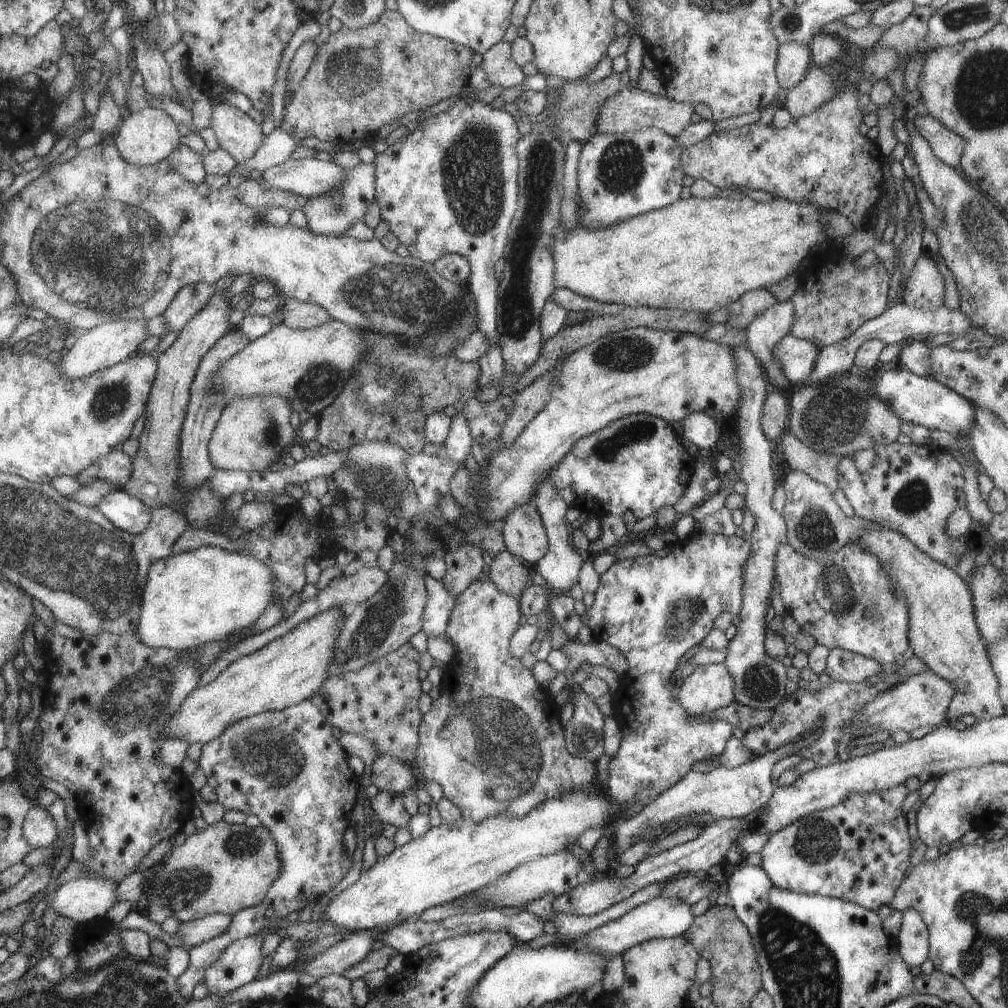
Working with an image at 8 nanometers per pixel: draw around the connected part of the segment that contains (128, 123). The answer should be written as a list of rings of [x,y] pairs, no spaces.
[[[148,107],[141,112],[131,113],[122,122],[122,126],[115,134],[116,146],[125,162],[134,166],[151,166],[167,159],[173,150],[180,145],[178,123],[163,110]]]

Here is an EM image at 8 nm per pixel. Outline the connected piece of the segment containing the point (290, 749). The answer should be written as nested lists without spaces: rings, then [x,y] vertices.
[[[312,698],[291,707],[255,714],[229,726],[219,738],[203,746],[198,767],[204,772],[208,784],[217,792],[220,803],[226,810],[236,810],[247,815],[255,815],[261,826],[273,836],[280,858],[280,874],[269,886],[261,902],[233,915],[231,926],[225,934],[214,937],[208,942],[197,944],[189,950],[189,967],[178,977],[179,990],[185,1000],[190,1001],[195,988],[205,978],[207,968],[219,960],[219,956],[231,947],[235,940],[253,936],[261,928],[269,928],[276,919],[283,918],[289,912],[298,912],[309,904],[309,900],[331,890],[347,874],[349,868],[343,868],[343,832],[349,826],[349,816],[355,806],[359,778],[351,772],[347,764],[348,755],[337,744],[331,734],[332,727],[323,718],[319,708],[313,705]]]

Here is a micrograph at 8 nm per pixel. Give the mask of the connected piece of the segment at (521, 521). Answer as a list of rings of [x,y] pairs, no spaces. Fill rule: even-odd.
[[[531,504],[517,506],[500,523],[504,549],[532,566],[548,549],[547,532],[543,532],[539,512]]]

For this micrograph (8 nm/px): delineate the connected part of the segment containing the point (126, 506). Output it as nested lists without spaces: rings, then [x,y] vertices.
[[[121,489],[109,492],[97,504],[97,508],[105,518],[109,518],[109,521],[113,522],[114,526],[119,526],[131,534],[142,534],[151,522],[152,508]]]

